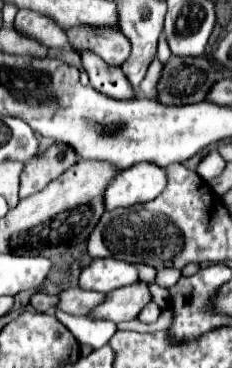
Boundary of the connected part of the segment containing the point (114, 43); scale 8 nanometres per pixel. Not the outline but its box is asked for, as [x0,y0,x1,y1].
[71,27,131,67]

